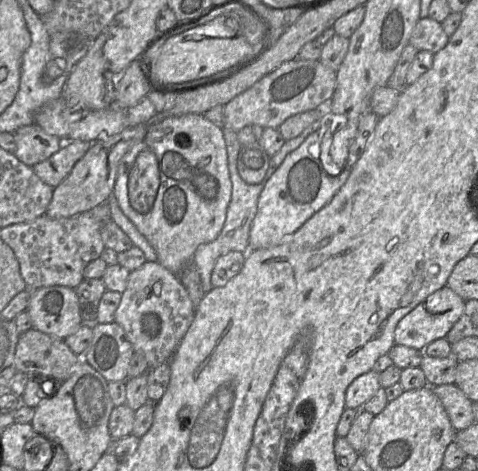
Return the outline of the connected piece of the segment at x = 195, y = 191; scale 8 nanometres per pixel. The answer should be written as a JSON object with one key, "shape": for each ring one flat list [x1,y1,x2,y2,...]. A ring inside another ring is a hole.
{"shape":[[187,114,162,116,148,124,145,137,121,159,112,195,122,212,153,247,158,263,179,275,192,262,197,247,219,235,226,219,231,191,223,128,210,122,203,114]]}

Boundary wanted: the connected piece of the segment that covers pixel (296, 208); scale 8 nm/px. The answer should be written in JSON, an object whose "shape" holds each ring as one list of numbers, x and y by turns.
{"shape":[[320,132,310,134,304,142,289,153,266,182,258,198,257,213,249,233,249,250,269,248,280,243,286,236,298,230,313,214,323,208,349,177,351,168,345,167,336,176,327,174,319,160]]}

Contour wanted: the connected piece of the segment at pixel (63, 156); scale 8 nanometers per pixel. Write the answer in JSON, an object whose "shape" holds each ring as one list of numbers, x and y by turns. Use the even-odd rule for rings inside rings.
{"shape":[[66,141,55,154,34,165,32,169,44,183,56,188,70,174,91,145,92,142,88,141]]}

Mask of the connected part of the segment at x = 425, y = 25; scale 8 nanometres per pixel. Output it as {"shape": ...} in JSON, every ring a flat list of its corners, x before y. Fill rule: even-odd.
{"shape":[[420,18,416,23,409,39,409,44,418,51,426,50,433,54,443,49,449,41,440,22,432,18]]}

